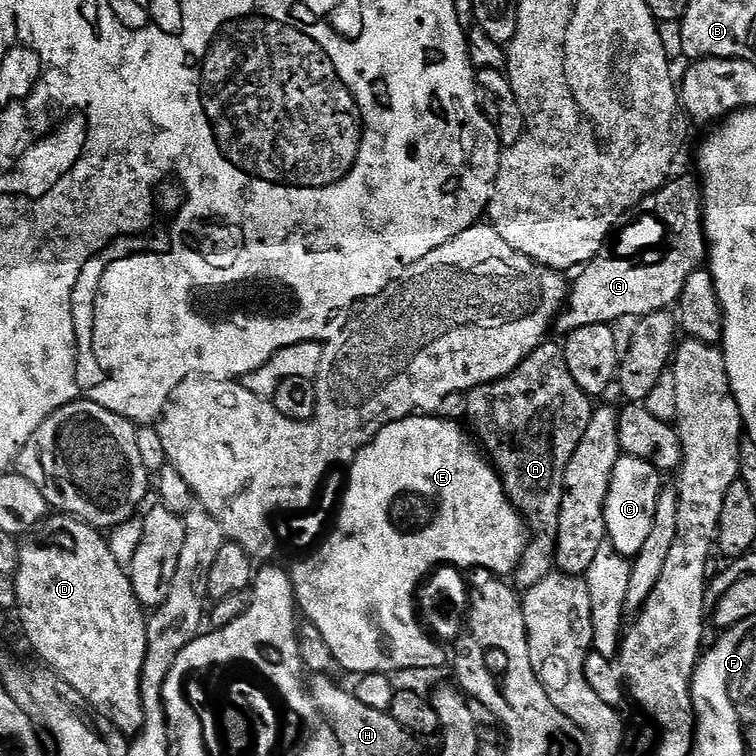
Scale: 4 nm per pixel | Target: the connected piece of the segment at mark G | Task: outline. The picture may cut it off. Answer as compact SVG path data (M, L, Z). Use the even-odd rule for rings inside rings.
M695 175L678 176L640 201L635 209L641 244L637 252L609 260L597 258L579 269L580 277L571 281L567 301L556 317L555 331L567 334L582 326L615 325L616 320L627 316L639 318L671 309L679 301L686 278L698 271L703 260L705 263L706 241L701 181Z

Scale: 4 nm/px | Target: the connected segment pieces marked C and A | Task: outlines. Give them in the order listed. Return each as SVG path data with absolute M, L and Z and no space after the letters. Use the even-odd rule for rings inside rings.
M621 455L614 466L614 474L610 478L610 490L604 503L604 531L607 543L612 544L618 554L627 558L635 558L638 550L646 546L646 538L650 538L650 526L654 526L654 514L658 506L662 474L648 460Z
M551 342L538 345L509 376L491 380L489 384L480 384L471 389L467 397L467 423L472 423L471 431L475 439L482 445L492 467L500 475L509 502L516 507L516 511L528 525L528 548L514 573L515 587L527 590L538 586L538 582L542 582L542 578L549 576L556 568L558 522L564 501L564 475L570 466L570 458L574 458L574 450L578 450L578 442L582 442L582 434L586 434L586 426L590 426L594 404L580 389L578 382L574 382L566 366L563 347Z

